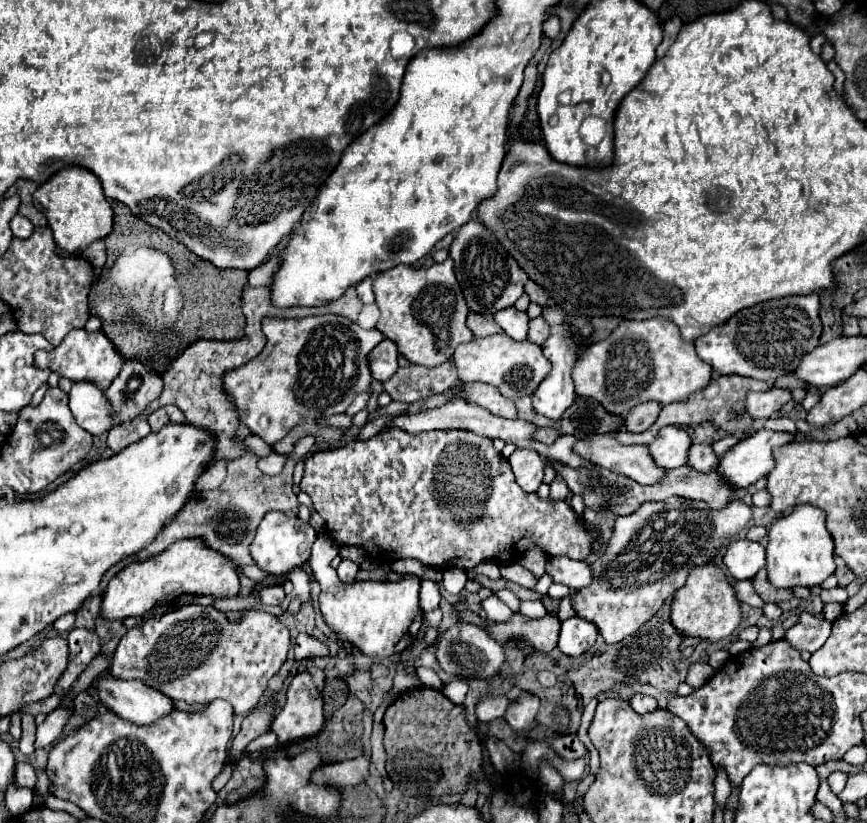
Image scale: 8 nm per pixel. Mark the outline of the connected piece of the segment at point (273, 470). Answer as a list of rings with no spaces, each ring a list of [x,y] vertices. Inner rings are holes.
[[[270,453],[268,457],[262,457],[258,461],[258,469],[266,475],[278,475],[278,471],[282,471],[286,463],[286,455],[278,455],[278,453]]]

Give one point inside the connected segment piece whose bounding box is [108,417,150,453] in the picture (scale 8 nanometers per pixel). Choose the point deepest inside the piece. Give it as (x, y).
(119, 438)

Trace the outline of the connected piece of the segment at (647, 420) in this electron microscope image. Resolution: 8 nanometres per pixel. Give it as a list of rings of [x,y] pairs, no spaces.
[[[654,401],[634,407],[634,409],[626,415],[626,419],[624,419],[626,431],[632,431],[632,433],[642,433],[642,431],[646,431],[646,429],[652,427],[652,423],[658,419],[660,409],[662,409],[662,405],[660,405],[660,403],[654,403]]]

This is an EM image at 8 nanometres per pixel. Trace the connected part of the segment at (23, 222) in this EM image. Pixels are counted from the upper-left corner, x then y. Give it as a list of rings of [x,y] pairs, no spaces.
[[[16,215],[16,217],[10,221],[10,227],[12,227],[14,237],[18,237],[18,239],[26,239],[26,237],[32,233],[32,229],[34,229],[34,225],[32,225],[26,217],[22,217],[22,215]]]

